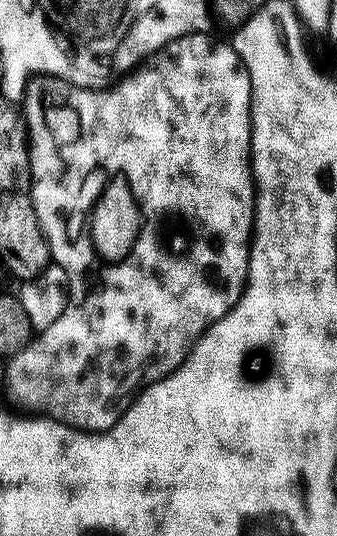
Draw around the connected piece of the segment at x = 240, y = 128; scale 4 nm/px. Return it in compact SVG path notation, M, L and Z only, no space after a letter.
M182 34L170 39L148 63L130 71L126 80L119 81L114 88L109 88L98 96L83 97L77 108L57 108L57 96L53 93L59 86L56 76L34 75L24 88L23 119L29 142L31 195L35 214L49 243L52 263L58 264L69 279L69 304L63 310L65 424L80 432L106 432L108 428L115 426L134 394L140 392L145 385L154 384L156 380L171 375L184 362L197 339L236 306L237 299L245 289L245 281L249 279L249 246L253 235L255 207L255 185L251 167L253 91L249 72L232 43L212 44L209 38L205 34Z

